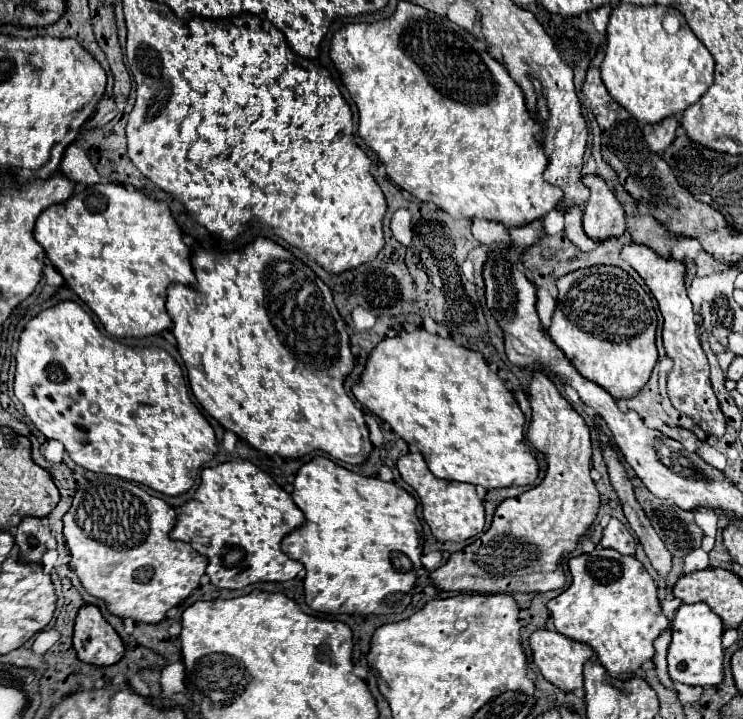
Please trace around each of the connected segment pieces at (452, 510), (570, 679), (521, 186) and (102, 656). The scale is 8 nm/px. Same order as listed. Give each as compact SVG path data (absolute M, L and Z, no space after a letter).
M409 452L399 458L397 470L401 478L417 492L421 506L423 506L423 518L431 528L431 534L441 540L441 542L465 542L469 538L475 538L477 534L483 532L485 524L485 512L483 512L483 502L477 498L475 486L473 484L459 484L459 482L449 482L449 480L439 480L435 478L423 460L419 452Z
M537 630L533 632L533 636L529 638L531 648L533 648L533 662L537 664L537 668L541 670L541 674L557 688L561 688L563 692L573 692L573 690L583 690L583 666L585 662L593 660L595 652L581 642L575 642L559 632L551 632L551 630Z
M399 2L397 12L389 20L381 20L381 22L373 22L373 24L347 24L339 32L335 32L329 54L331 54L331 60L335 62L337 70L341 72L341 80L343 80L345 88L349 90L351 98L357 104L359 136L379 156L379 160L385 166L387 176L395 184L399 184L409 194L417 196L421 202L433 202L437 208L449 212L453 218L493 220L493 222L505 224L507 228L525 226L533 220L541 220L545 214L555 210L559 206L559 202L563 200L563 192L557 186L543 180L543 172L549 164L549 158L541 144L541 124L535 122L531 118L531 114L527 112L523 90L513 82L513 78L509 76L509 72L505 70L505 66L501 62L491 58L487 52L481 52L481 48L475 50L473 46L469 46L469 44L473 44L469 40L471 36L473 34L465 32L463 28L453 24L449 18L437 16L437 14L433 14L421 6L409 4L409 2Z
M83 606L79 610L73 648L81 662L93 666L113 666L125 652L119 634L105 622L97 606Z

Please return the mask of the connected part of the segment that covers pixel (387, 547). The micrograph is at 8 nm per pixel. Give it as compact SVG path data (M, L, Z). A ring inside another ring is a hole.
M317 456L315 460L307 462L301 466L301 470L297 472L295 476L295 484L293 484L293 500L295 504L301 508L301 512L305 514L305 526L301 526L299 530L291 532L289 536L285 536L285 540L281 542L281 550L291 558L291 560L297 560L305 566L307 570L307 576L305 576L305 602L309 604L311 610L319 612L319 614L361 614L361 616L369 616L369 614L375 614L375 616L387 616L387 614L401 614L405 612L405 608L411 604L411 590L415 586L415 580L417 580L417 570L421 570L421 542L419 542L419 536L421 536L421 522L417 518L417 502L415 498L405 492L403 488L399 488L395 482L383 482L381 478L365 478L365 476L359 476L351 470L345 470L341 466L337 466L333 460L329 458L323 458L323 456Z

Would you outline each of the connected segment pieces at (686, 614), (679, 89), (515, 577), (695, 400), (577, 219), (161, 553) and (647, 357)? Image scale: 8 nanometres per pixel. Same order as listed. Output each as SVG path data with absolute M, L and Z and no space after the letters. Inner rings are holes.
M681 604L673 622L673 642L669 646L669 676L673 682L687 686L719 686L725 678L723 670L723 622L707 604Z
M661 4L613 6L607 22L607 52L601 64L601 78L609 94L639 122L655 124L695 104L713 84L713 66L711 52L675 8ZM667 14L679 18L681 28L677 34L665 32L661 22Z
M537 370L529 384L529 402L533 408L533 420L527 430L527 438L533 448L537 448L547 458L547 474L539 486L527 490L517 498L503 500L495 510L491 528L471 542L467 548L451 554L447 564L431 572L431 582L445 592L477 592L477 594L517 594L517 592L547 592L565 586L565 574L561 568L561 558L571 554L579 538L585 536L599 512L599 492L589 476L591 470L591 440L585 420L573 410L573 406L561 396L557 386Z
M635 242L621 248L621 258L645 280L645 284L649 286L651 294L655 296L659 310L665 318L663 346L665 346L665 352L673 360L673 368L667 378L667 392L669 392L671 404L679 412L691 416L695 420L695 424L699 424L709 434L723 436L725 434L725 418L723 418L717 398L713 394L713 388L709 382L709 362L707 362L703 348L699 344L699 338L697 338L695 312L693 312L693 304L691 304L687 290L685 290L685 264L675 258L663 258L655 250L651 250L649 246L635 244Z
M569 206L569 210L565 212L565 236L577 244L581 250L593 250L597 246L597 242L593 242L591 238L587 238L583 234L583 226L581 226L581 208L579 206Z
M105 474L97 476L97 480L93 480L93 482L87 480L85 484L79 484L79 488L77 488L77 492L75 492L75 496L73 496L73 504L71 504L71 508L67 510L67 514L63 516L63 524L65 524L63 534L65 534L65 540L67 540L67 548L69 548L69 552L71 552L71 562L69 562L69 566L71 566L71 570L77 574L77 578L81 580L83 588L85 588L91 596L95 596L95 598L99 598L101 602L105 602L105 604L107 604L107 610L109 610L111 614L115 614L115 616L119 616L119 618L131 618L131 620L135 620L135 622L157 624L157 622L161 622L161 620L165 618L167 610L171 610L173 606L181 604L181 602L199 586L199 580L201 580L201 576L205 574L205 568L207 568L207 558L205 558L205 556L197 554L197 552L195 552L189 544L185 544L185 542L173 542L173 540L171 540L169 532L171 532L173 526L175 526L175 518L177 518L177 514L175 514L175 510L173 510L169 504L165 504L161 498L149 496L141 486L137 486L137 484L133 484L133 482L127 482L127 480L123 480L123 478L105 476Z
M593 266L575 270L557 280L559 296L557 308L547 334L565 352L567 360L577 368L581 376L603 386L613 398L633 398L647 384L651 370L657 362L655 328L657 314L649 294L621 268L617 266Z

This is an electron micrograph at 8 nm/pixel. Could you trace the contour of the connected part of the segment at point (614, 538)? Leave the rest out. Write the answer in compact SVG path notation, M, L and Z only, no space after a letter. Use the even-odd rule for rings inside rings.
M611 518L607 528L603 530L601 546L613 548L625 556L633 556L635 554L635 536L617 518Z

